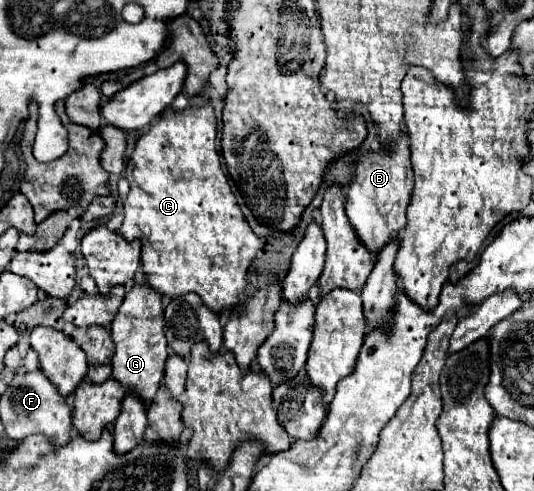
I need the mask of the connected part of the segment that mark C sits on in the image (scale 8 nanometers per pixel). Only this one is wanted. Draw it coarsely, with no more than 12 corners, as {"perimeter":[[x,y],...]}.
{"perimeter":[[209,101],[137,141],[123,205],[151,289],[243,305],[261,241]]}

